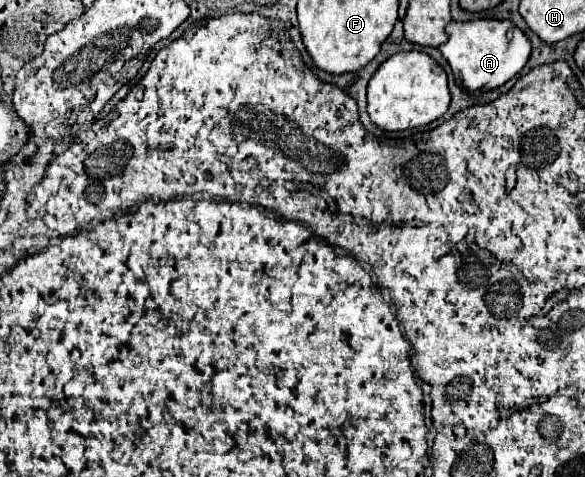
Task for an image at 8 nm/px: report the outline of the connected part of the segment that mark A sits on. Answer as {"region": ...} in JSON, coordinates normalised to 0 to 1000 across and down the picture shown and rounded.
{"region":[[[817,38],[803,46],[769,46],[762,71],[766,84],[752,96],[752,109],[766,126],[779,176],[800,193],[831,193],[865,176],[899,138],[909,109],[903,75],[872,42]]]}

